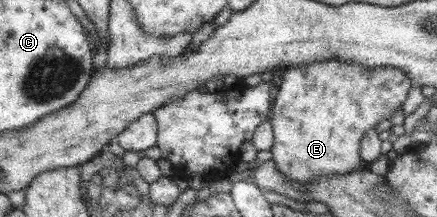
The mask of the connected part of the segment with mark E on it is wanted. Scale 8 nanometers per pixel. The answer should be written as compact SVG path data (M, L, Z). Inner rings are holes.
M338 59L302 63L281 70L282 78L278 95L274 98L273 114L269 117L273 129L273 145L270 161L276 170L293 183L307 183L326 176L344 176L360 171L361 138L380 120L403 104L410 88L409 75L393 66L366 68L361 64L345 63Z

